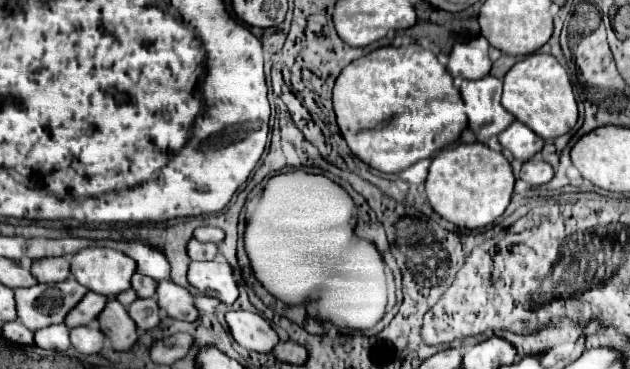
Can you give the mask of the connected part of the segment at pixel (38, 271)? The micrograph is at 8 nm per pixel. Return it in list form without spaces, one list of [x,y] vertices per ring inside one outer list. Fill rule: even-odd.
[[[64,258],[34,260],[30,272],[38,282],[60,282],[70,278],[70,262]]]

